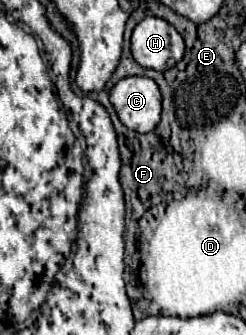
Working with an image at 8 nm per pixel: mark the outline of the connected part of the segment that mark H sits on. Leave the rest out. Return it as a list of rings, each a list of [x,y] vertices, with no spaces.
[[[148,16],[132,32],[132,56],[140,66],[164,72],[184,58],[184,40],[166,20]]]

